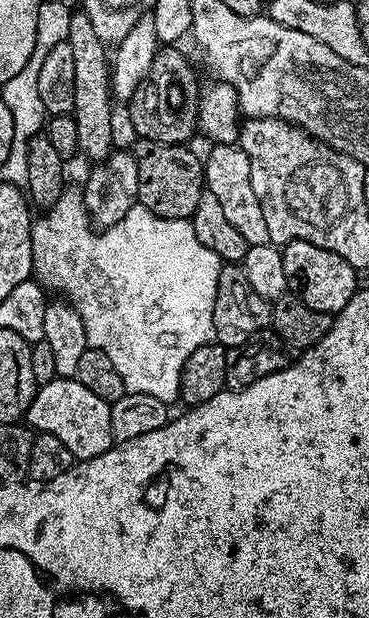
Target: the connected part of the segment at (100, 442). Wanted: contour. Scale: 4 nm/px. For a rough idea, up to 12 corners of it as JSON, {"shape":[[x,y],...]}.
{"shape":[[79,380],[38,388],[27,421],[77,461],[115,444],[108,401]]}

